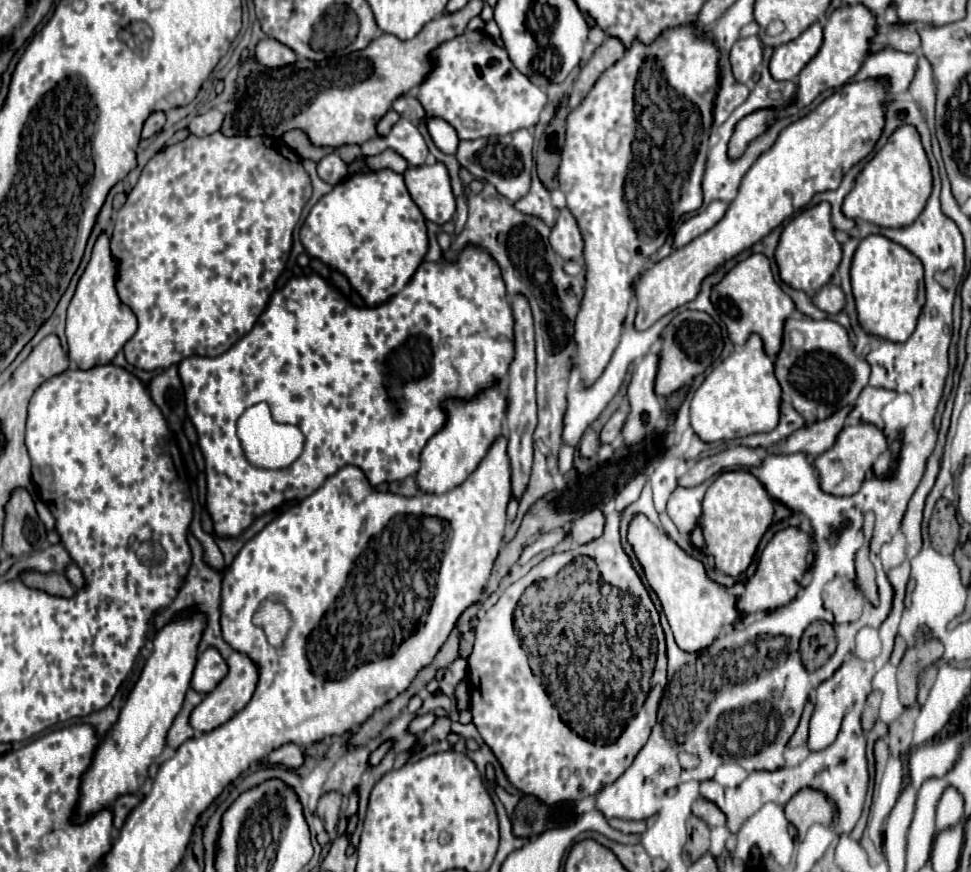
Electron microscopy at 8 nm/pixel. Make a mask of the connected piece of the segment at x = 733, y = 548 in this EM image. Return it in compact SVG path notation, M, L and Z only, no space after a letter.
M745 469L721 473L705 493L701 517L707 553L715 557L717 569L733 577L741 575L753 561L761 537L773 523L773 515L775 515L773 499L753 473Z

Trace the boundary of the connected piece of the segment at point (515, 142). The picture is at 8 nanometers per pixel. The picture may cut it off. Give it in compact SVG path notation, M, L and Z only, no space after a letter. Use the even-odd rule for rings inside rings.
M517 129L505 137L483 137L483 139L473 139L473 141L461 141L455 157L459 165L469 169L475 177L485 179L487 183L495 185L503 197L517 201L529 191L531 145L533 145L533 135L527 129Z

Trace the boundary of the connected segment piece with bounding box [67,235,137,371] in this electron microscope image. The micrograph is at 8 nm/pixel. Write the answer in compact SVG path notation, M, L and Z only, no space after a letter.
M101 235L93 247L91 261L79 279L75 297L67 309L67 353L69 361L87 371L89 367L111 363L123 345L135 335L137 319L133 311L121 303L115 291L117 263L109 251L109 235Z

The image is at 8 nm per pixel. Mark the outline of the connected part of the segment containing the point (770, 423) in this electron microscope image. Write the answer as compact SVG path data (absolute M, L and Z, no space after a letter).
M751 335L749 341L717 365L695 391L691 401L691 427L703 443L767 433L779 423L779 403L781 387L775 379L773 359L765 355L761 337Z

